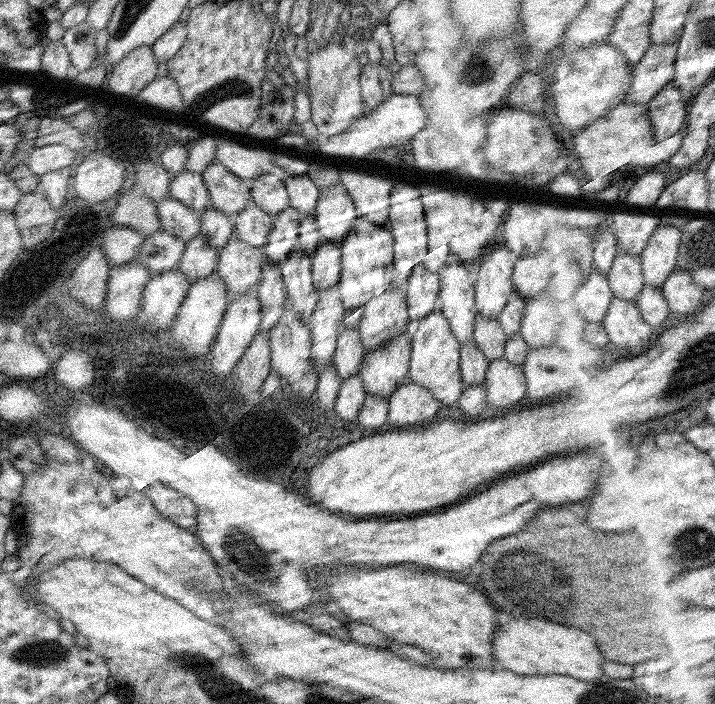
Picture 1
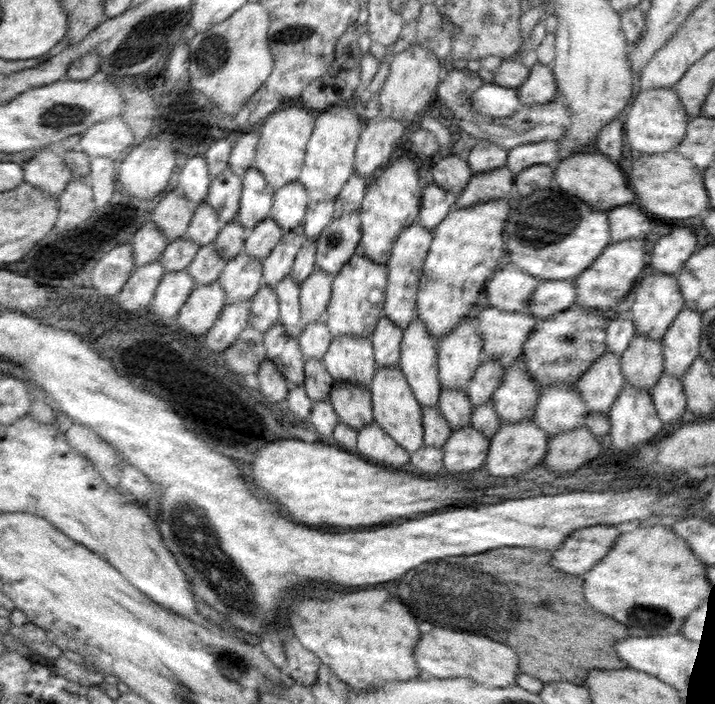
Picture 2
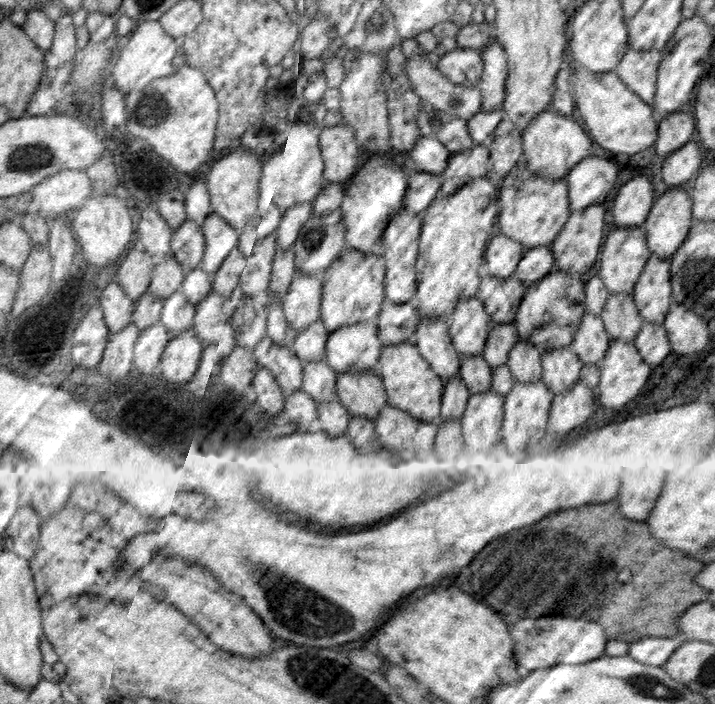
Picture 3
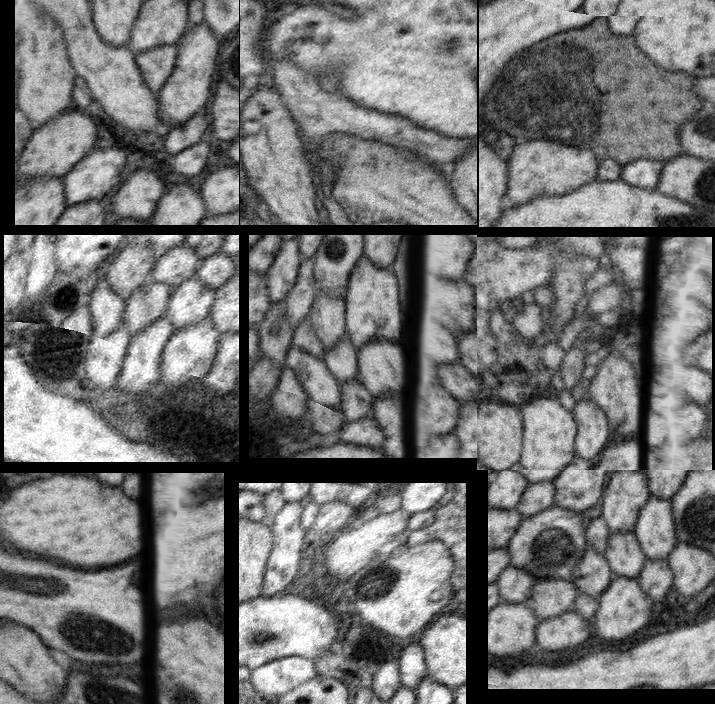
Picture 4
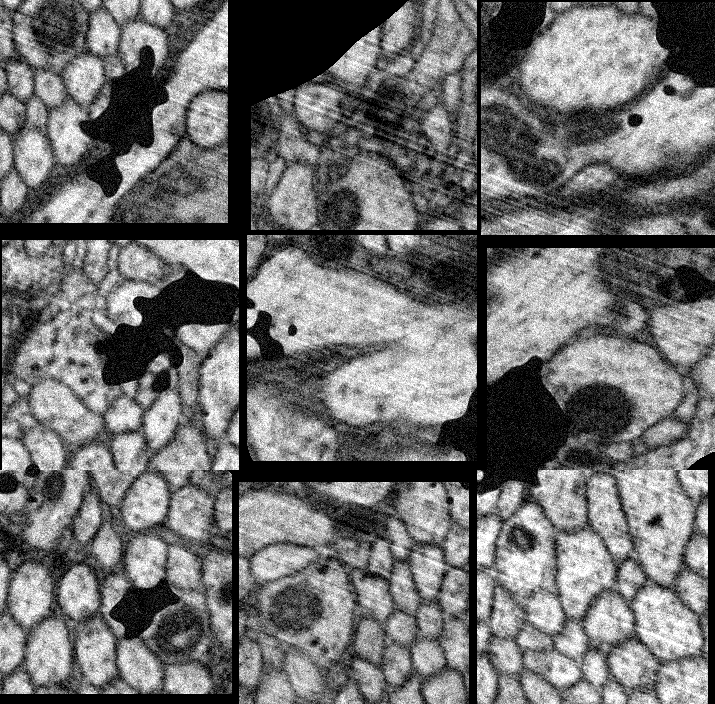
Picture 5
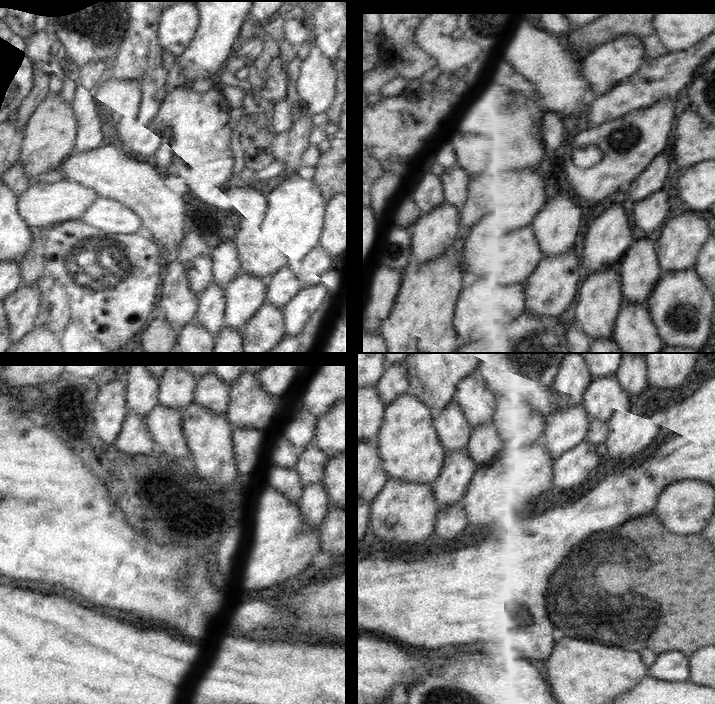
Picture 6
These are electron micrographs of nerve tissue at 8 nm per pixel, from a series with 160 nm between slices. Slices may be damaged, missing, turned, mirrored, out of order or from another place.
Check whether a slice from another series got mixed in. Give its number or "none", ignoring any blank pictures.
none

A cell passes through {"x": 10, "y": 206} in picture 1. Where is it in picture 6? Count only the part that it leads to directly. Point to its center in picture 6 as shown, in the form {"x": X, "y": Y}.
{"x": 22, "y": 307}

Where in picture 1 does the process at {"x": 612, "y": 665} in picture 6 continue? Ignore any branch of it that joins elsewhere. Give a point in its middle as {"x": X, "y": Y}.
{"x": 531, "y": 646}

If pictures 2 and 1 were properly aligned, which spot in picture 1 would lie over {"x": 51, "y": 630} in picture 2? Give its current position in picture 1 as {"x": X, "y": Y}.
{"x": 137, "y": 685}

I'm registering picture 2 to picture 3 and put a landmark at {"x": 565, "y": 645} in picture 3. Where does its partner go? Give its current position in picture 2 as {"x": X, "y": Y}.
{"x": 487, "y": 668}

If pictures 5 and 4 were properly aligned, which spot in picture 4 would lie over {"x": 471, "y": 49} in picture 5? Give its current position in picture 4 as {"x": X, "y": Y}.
{"x": 589, "y": 267}

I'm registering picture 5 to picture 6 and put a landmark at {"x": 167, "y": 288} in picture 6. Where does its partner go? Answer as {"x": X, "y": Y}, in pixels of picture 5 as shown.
{"x": 363, "y": 605}

